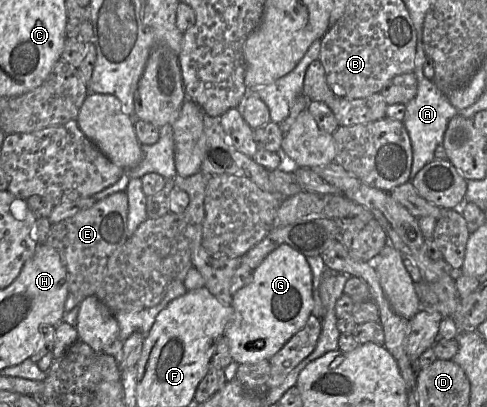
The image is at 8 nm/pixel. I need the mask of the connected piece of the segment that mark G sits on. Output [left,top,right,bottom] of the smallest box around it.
[224,245,313,364]

